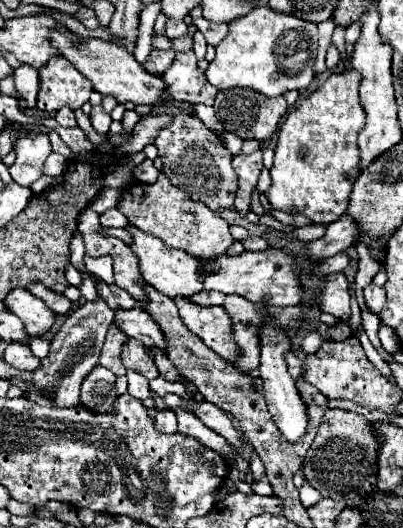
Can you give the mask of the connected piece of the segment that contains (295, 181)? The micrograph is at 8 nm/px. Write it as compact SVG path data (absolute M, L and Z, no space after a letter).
M355 69L333 73L315 93L291 111L279 131L267 201L285 213L301 213L313 223L329 225L349 207L349 195L359 177L357 135L363 129L363 107L357 97L361 75Z

